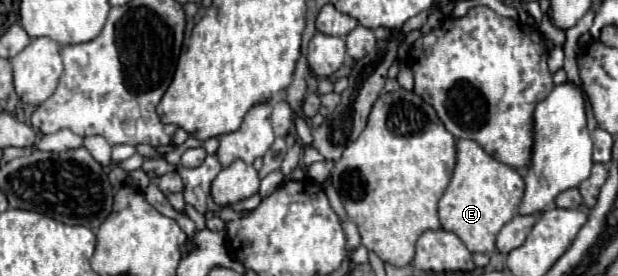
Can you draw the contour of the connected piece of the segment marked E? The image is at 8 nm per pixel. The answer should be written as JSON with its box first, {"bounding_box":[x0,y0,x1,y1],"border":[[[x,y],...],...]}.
{"bounding_box":[439,141,525,253],"border":[[[475,141],[455,143],[457,163],[449,187],[439,199],[439,221],[445,231],[455,233],[471,253],[493,253],[499,229],[517,215],[525,183],[519,171],[487,155]]]}

